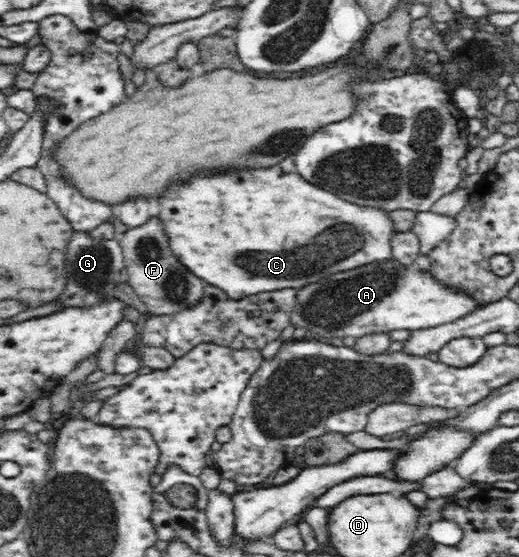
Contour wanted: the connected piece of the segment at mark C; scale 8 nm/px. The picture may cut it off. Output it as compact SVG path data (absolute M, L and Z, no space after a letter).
M272 166L272 168L256 168L256 170L242 170L242 172L230 172L230 174L218 174L218 176L194 176L192 180L184 182L184 184L174 184L168 188L168 192L160 198L160 218L166 226L166 234L170 238L170 248L174 250L176 258L190 270L194 272L198 278L206 280L208 284L214 284L221 291L226 292L232 299L242 299L250 294L259 294L264 292L273 292L286 288L300 289L308 284L316 283L317 281L336 274L336 272L344 272L344 270L352 270L365 266L366 264L378 264L378 262L388 262L393 259L392 255L392 240L394 235L398 234L394 221L382 210L368 207L366 205L352 204L346 200L340 200L338 196L316 188L314 184L306 182L304 177L300 178L296 172L282 172L280 166Z

